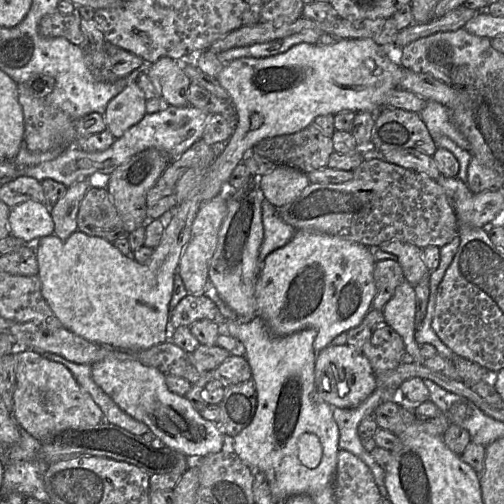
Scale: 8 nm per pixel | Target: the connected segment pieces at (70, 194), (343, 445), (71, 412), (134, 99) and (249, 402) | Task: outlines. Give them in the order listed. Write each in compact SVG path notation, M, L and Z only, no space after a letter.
M89 179L76 182L53 206L50 215L54 222L54 235L66 240L77 230L77 215L80 203L90 187Z
M376 388L375 391L357 407L334 407L332 411L339 429L339 448L351 452L369 467L382 498L388 498L388 492L384 482L385 470L363 447L362 440L358 435L358 426L364 418L370 417L380 404L394 402L395 394L396 391L392 389Z
M16 350L16 385L13 393L12 415L21 429L37 440L63 430L83 430L107 422L104 414L61 363L45 358L33 350Z
M135 81L130 82L107 104L103 118L106 129L115 139L120 138L146 114L146 97Z
M253 379L225 387L217 423L230 438L238 435L253 420L257 409L257 392Z

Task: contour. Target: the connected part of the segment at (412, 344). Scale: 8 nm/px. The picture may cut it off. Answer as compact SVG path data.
M404 279L384 306L383 315L386 324L392 327L404 341L406 353L403 362L423 365L425 358L421 355L420 345L414 338L416 331L415 314L416 295L414 286Z

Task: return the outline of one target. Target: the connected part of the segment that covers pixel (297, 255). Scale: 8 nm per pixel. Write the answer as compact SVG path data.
M298 230L285 246L272 251L263 262L255 287L256 315L265 321L276 336L287 336L307 328L315 329L317 335L313 346L317 355L337 335L358 326L371 309L376 294L373 276L375 263L369 246L338 236Z

